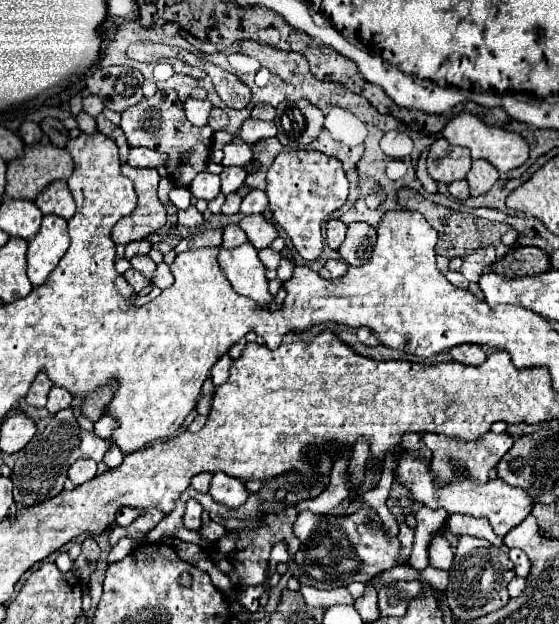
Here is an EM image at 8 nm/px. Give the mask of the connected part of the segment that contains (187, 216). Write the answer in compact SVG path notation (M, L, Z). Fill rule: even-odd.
M191 205L189 209L179 211L179 225L183 225L183 227L191 227L191 229L201 227L201 225L203 225L203 215L197 211L195 205Z

